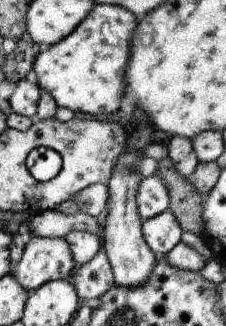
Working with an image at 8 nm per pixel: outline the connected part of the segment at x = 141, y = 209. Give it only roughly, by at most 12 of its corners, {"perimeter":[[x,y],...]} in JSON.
{"perimeter":[[155,173],[142,179],[135,202],[142,221],[168,210],[168,190]]}

